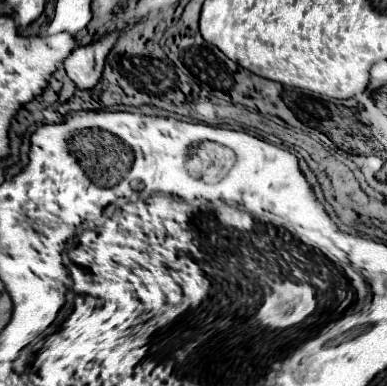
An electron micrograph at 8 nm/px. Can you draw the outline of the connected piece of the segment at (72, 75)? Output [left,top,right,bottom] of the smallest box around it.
[63,29,127,89]

